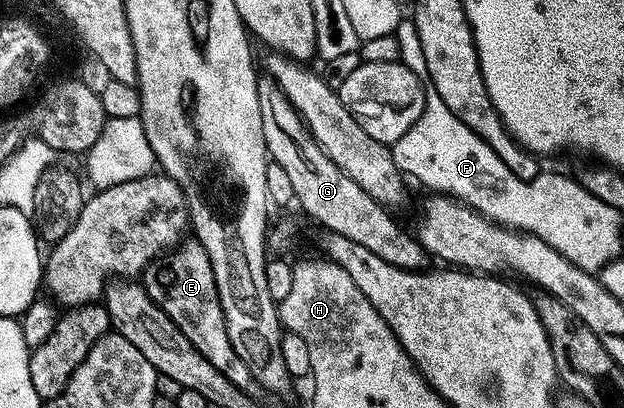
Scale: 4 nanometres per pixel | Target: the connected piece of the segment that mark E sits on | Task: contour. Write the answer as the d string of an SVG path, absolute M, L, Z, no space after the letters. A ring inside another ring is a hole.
M188 240L179 248L157 257L142 275L142 285L157 308L170 318L190 342L217 369L240 390L251 391L254 386L252 370L234 352L230 344L226 316L218 296L218 284L214 280L214 268L206 248L195 240Z

